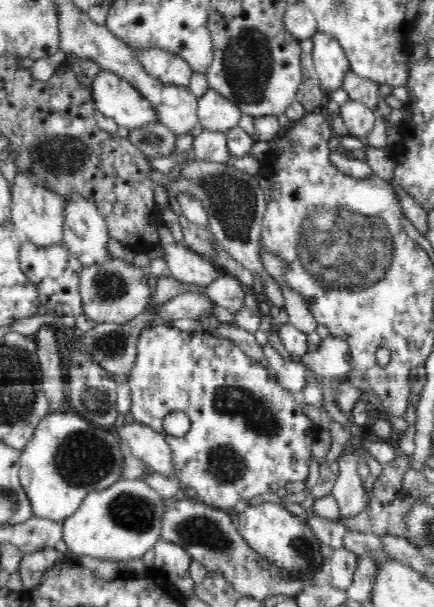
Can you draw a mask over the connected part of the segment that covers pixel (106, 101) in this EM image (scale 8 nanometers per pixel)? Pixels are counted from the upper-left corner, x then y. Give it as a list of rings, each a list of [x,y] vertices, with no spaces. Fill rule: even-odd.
[[[102,70],[92,81],[96,111],[112,118],[118,125],[138,129],[159,123],[159,115],[150,102],[127,80],[108,70]]]

